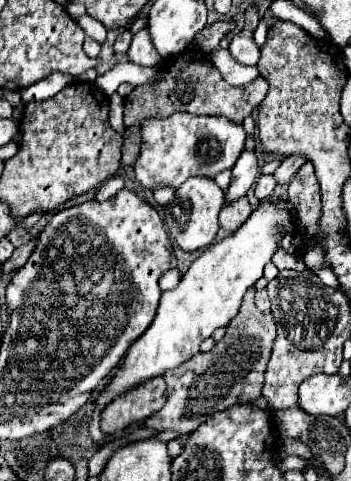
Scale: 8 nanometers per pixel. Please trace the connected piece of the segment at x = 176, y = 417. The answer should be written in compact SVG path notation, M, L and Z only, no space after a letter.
M254 287L246 291L238 315L230 321L224 339L218 341L212 351L196 353L190 361L164 375L168 385L166 405L146 419L144 427L188 435L206 419L206 415L214 415L236 401L252 401L260 397L266 363L276 339L276 325L270 313L262 313L254 305L254 291Z

